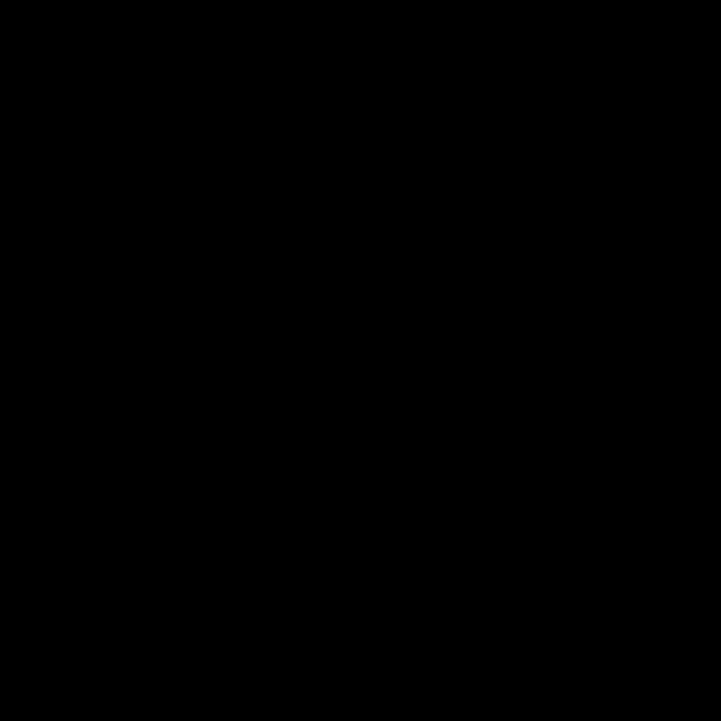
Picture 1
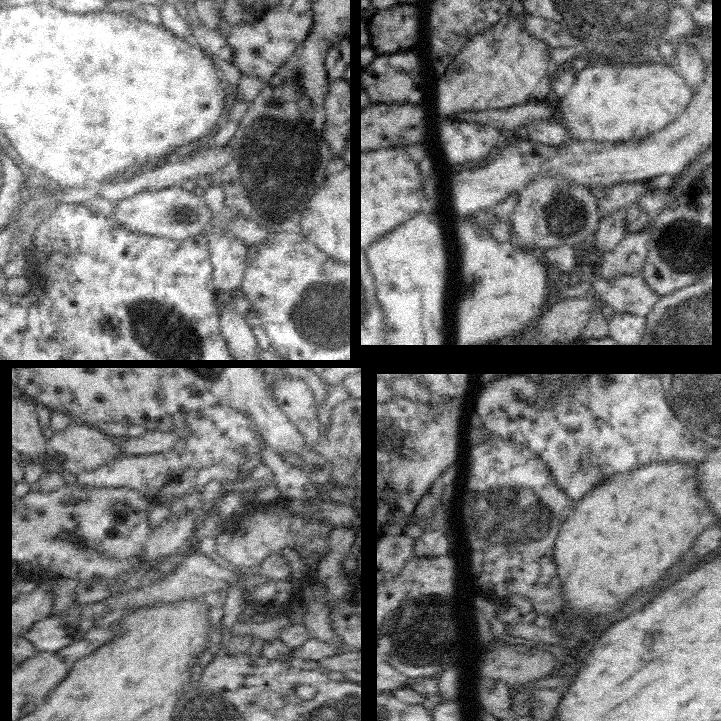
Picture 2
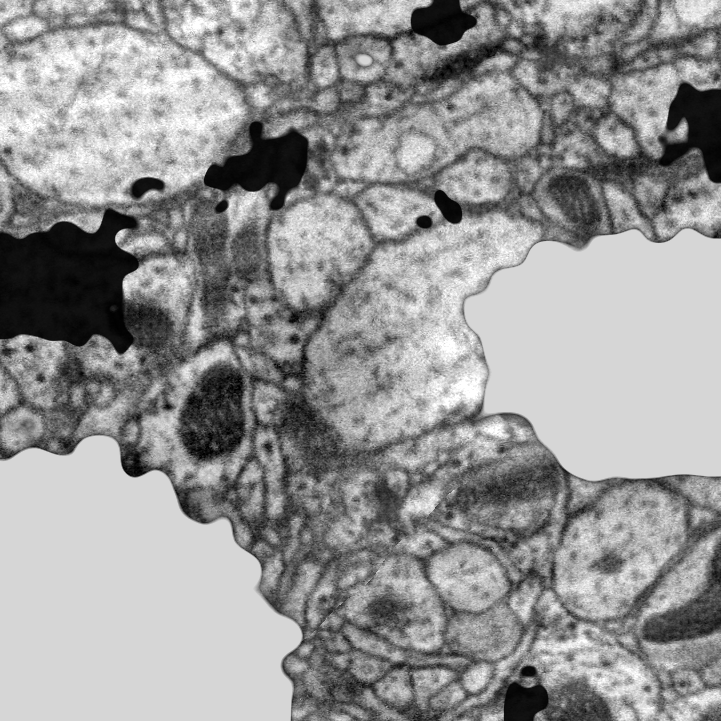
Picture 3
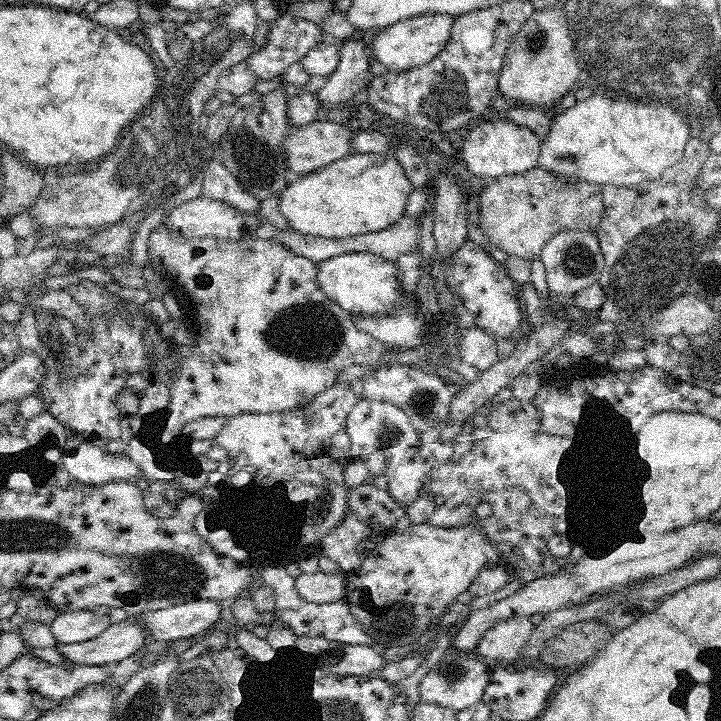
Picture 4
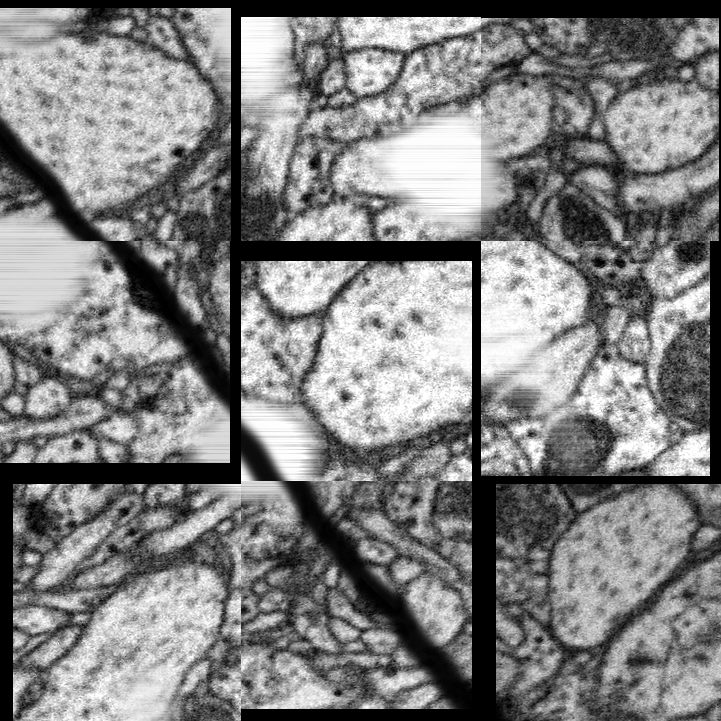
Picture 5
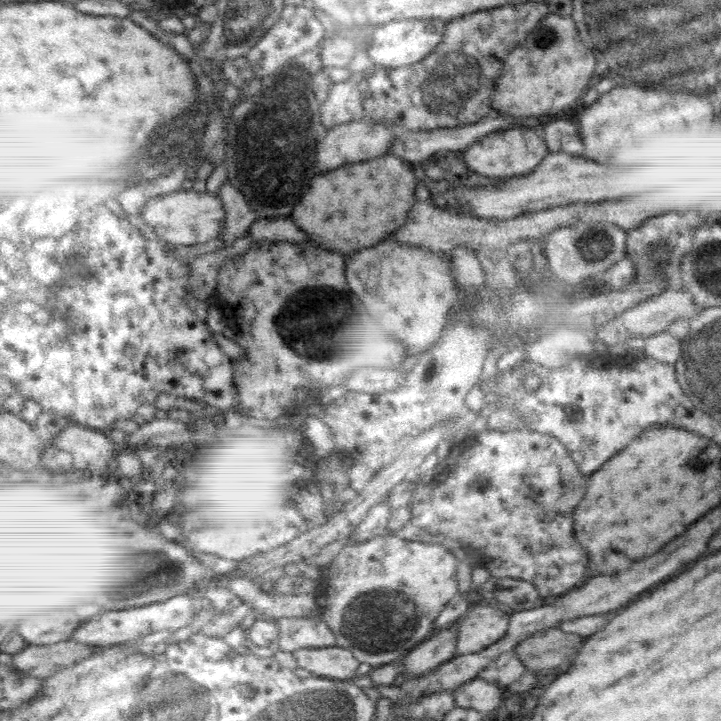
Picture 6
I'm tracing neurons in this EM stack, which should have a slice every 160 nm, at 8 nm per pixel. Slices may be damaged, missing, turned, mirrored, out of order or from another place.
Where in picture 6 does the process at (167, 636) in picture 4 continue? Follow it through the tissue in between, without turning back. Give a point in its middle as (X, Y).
(110, 628)

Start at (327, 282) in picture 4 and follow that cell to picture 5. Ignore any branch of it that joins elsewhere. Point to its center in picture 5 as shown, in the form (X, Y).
(413, 347)

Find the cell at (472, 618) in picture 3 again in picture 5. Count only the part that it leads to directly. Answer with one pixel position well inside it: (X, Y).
(466, 660)

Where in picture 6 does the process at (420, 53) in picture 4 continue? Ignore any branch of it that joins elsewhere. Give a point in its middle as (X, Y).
(404, 43)

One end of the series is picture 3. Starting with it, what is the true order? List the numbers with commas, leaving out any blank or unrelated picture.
3, 5, 2, 6, 4

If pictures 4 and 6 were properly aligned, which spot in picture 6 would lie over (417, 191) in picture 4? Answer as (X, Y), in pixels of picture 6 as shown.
(432, 188)

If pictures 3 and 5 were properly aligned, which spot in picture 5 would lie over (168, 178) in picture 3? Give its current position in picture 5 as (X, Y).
(152, 189)

